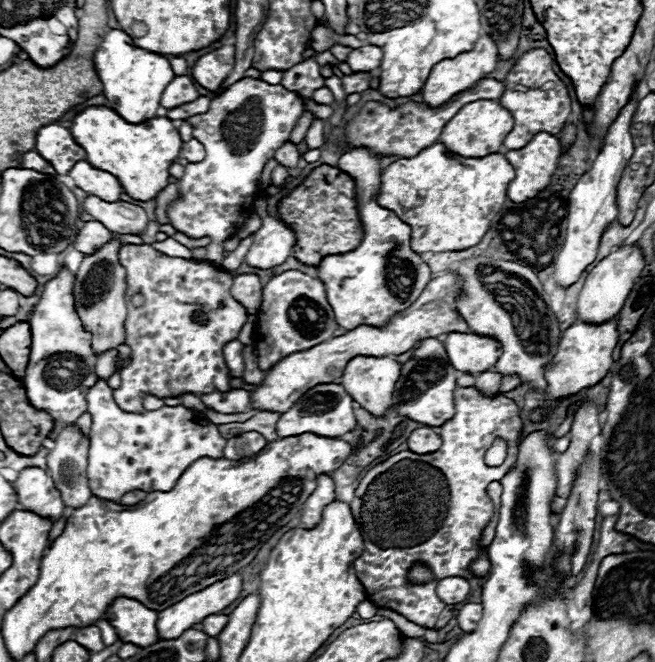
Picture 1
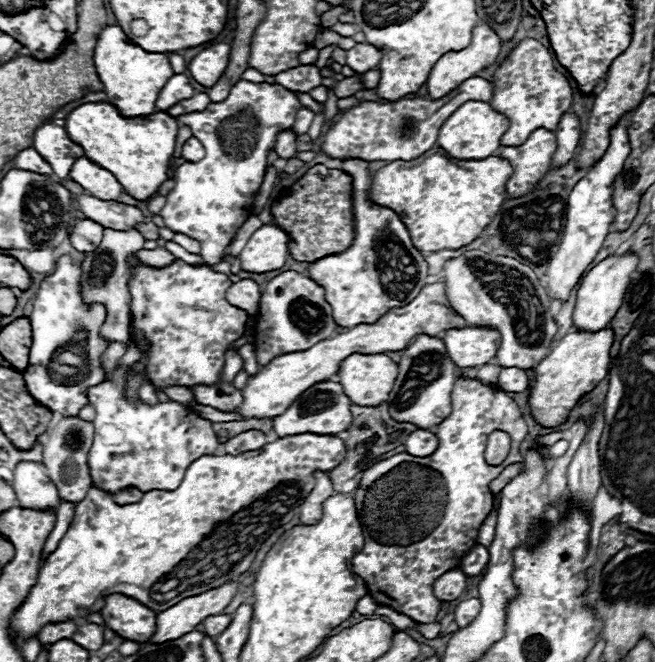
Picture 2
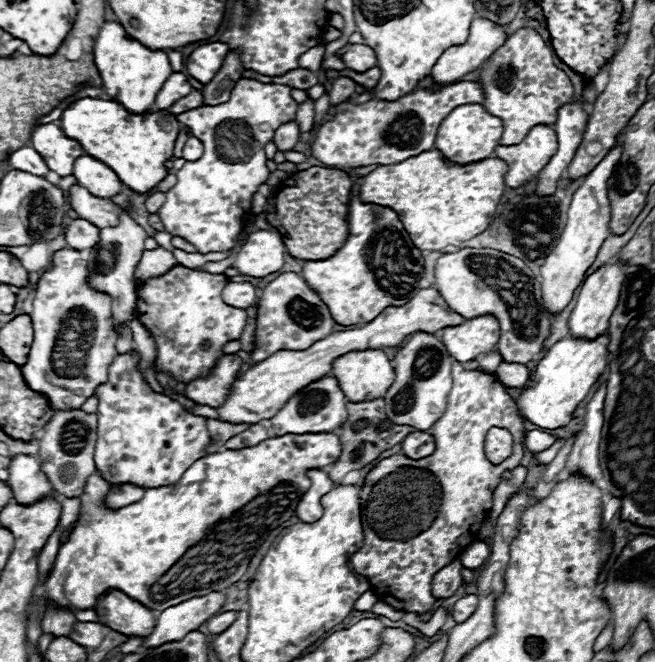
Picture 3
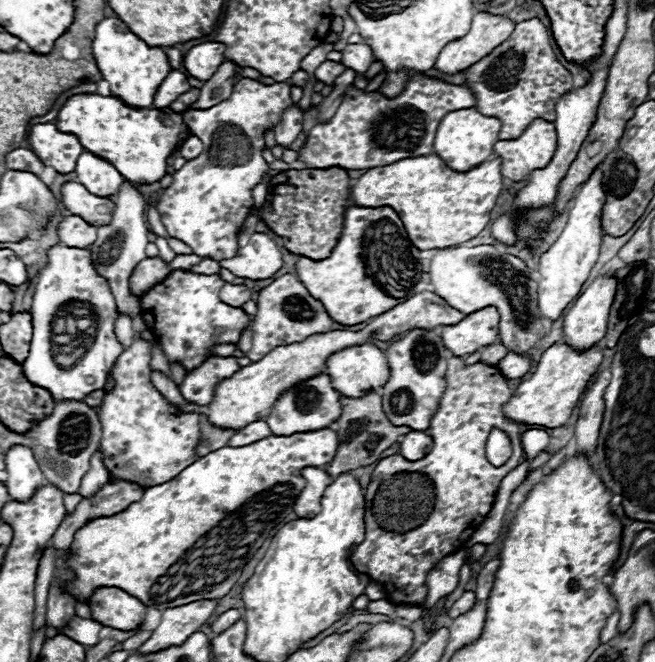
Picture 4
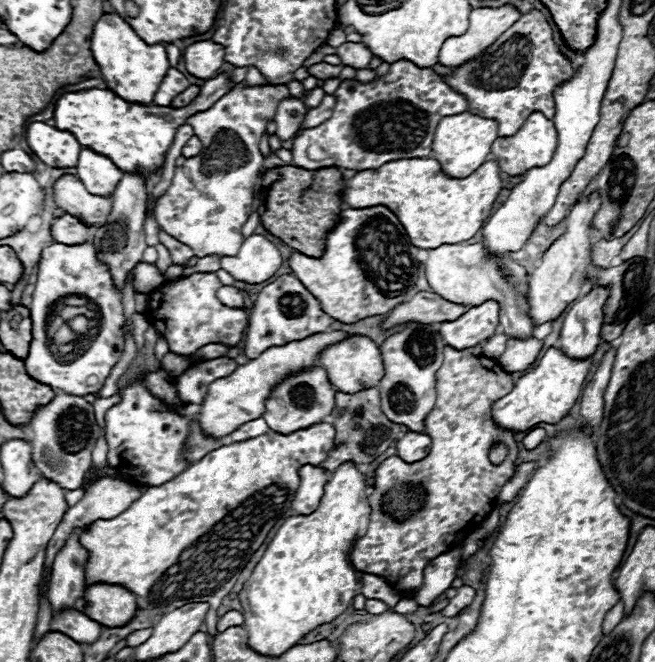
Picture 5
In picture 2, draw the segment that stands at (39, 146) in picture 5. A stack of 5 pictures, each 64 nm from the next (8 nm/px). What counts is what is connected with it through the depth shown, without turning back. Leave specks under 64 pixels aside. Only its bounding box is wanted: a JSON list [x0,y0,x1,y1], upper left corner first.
[34,124,84,178]

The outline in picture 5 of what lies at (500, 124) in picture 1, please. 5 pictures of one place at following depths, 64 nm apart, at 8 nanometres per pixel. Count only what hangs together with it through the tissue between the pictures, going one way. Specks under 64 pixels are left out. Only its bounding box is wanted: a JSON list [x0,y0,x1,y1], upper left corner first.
[432,112,498,176]

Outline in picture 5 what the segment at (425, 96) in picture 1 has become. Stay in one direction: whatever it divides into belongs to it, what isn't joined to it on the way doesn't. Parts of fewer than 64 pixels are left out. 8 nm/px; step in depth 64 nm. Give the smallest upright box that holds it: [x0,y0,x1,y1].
[438,4,520,68]

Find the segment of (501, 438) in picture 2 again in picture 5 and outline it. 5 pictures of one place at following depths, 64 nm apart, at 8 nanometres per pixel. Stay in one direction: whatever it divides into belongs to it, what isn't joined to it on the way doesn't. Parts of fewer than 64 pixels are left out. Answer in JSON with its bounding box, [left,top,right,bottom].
[488,442,508,464]

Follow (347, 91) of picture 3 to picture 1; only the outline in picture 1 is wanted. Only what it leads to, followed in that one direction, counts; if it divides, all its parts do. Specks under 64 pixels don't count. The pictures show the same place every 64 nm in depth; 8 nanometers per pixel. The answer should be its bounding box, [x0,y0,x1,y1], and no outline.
[342,72,376,94]

